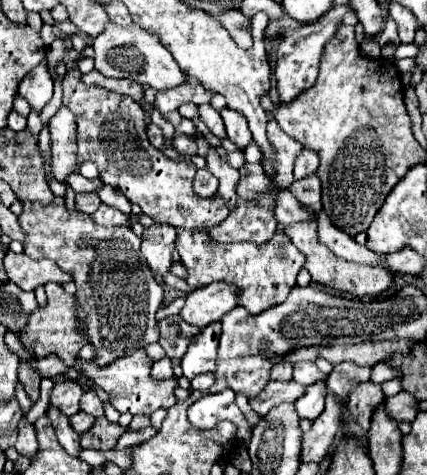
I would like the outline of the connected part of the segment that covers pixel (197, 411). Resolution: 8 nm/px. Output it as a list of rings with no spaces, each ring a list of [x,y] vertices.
[[[223,390],[214,395],[205,395],[197,400],[187,411],[192,426],[208,430],[222,420],[230,420],[238,428],[238,442],[248,444],[252,438],[252,428],[246,422],[240,408],[234,404],[234,390]]]

